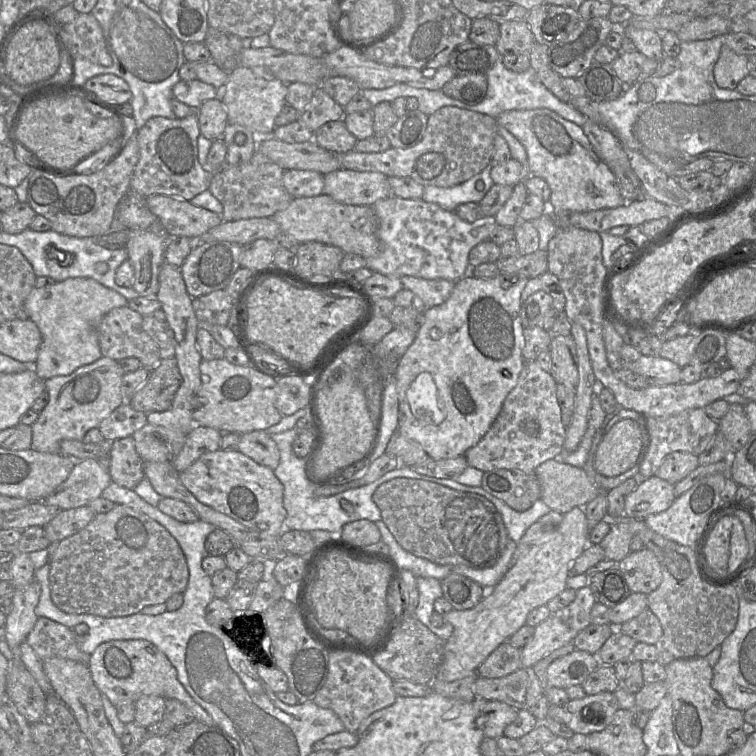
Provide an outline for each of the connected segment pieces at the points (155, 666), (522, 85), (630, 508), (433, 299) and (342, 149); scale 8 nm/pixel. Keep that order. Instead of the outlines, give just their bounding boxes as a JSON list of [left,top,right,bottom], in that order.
[[88,640,215,726],[466,60,587,127],[624,475,675,520],[400,276,455,308],[313,119,358,154]]

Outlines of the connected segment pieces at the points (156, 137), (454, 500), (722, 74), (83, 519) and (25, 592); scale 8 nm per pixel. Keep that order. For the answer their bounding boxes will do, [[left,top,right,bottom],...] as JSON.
[[130,110,212,201],[373,477,509,568],[714,44,749,90],[44,505,95,543],[4,580,41,659]]

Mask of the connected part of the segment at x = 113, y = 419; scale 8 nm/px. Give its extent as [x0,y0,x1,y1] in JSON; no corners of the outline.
[99,401,147,441]

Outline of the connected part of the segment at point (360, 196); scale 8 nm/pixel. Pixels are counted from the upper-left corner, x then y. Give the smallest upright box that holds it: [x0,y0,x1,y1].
[324,169,392,205]

